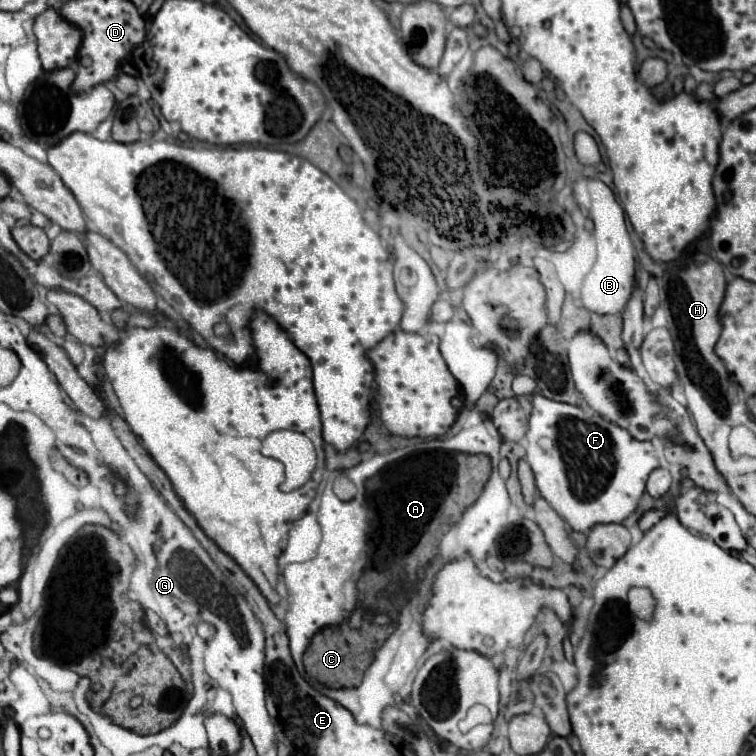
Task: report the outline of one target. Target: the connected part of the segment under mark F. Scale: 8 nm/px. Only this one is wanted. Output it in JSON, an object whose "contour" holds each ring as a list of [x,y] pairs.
{"contour":[[[540,393],[532,395],[526,461],[534,471],[540,497],[574,531],[588,531],[602,523],[622,523],[636,511],[648,475],[658,467],[652,441],[636,441],[606,417],[588,413],[578,405],[552,401]]]}

